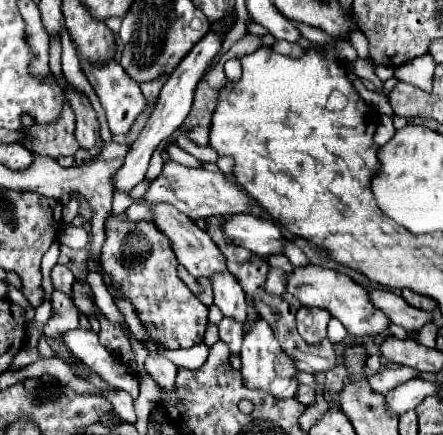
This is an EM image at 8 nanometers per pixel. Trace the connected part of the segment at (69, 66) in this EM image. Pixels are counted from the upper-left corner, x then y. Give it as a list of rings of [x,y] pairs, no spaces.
[[[64,28],[61,31],[60,38],[62,44],[62,73],[69,84],[82,90],[88,96],[90,103],[97,114],[101,138],[105,143],[110,143],[112,142],[112,134],[108,128],[104,111],[98,97],[92,90],[90,83],[81,71],[79,58],[67,28]]]

